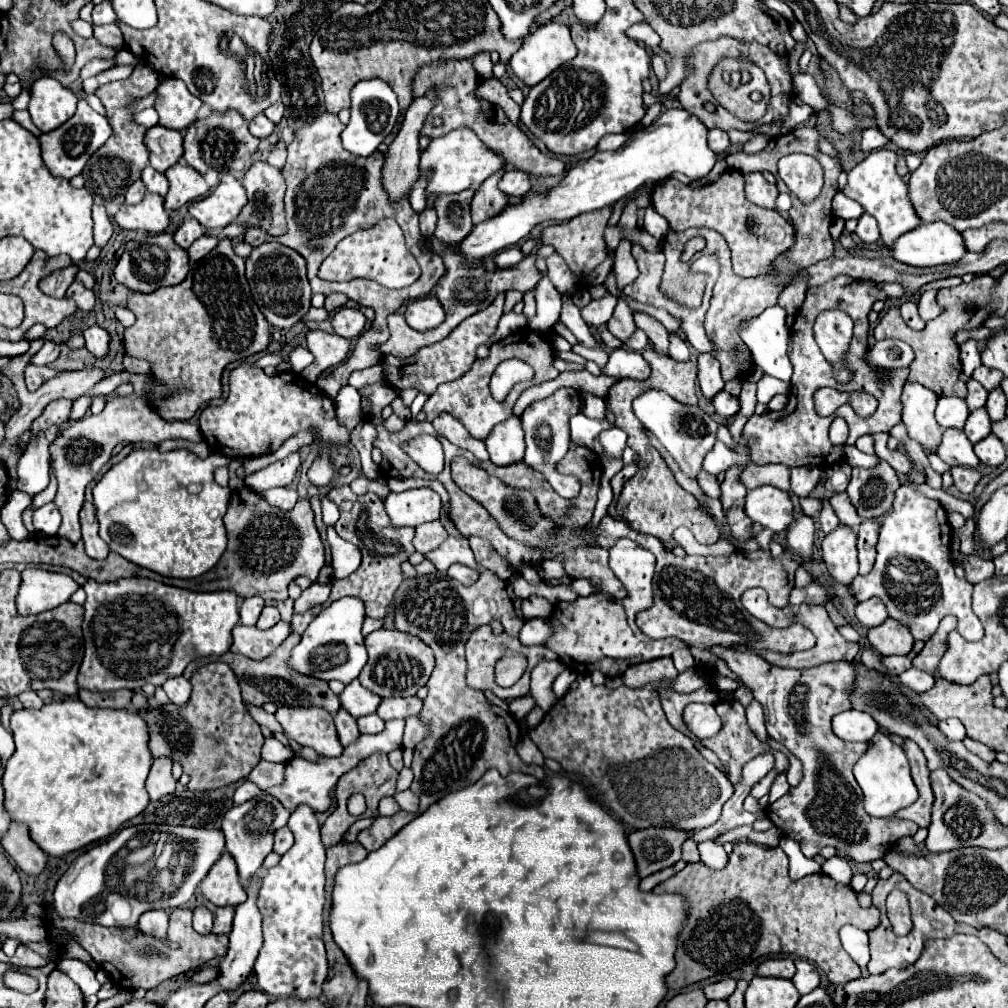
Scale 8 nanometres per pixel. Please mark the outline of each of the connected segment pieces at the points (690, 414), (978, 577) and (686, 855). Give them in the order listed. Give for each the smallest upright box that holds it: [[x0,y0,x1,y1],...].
[[633,390,721,480],[963,556,995,584],[681,840,699,862]]

